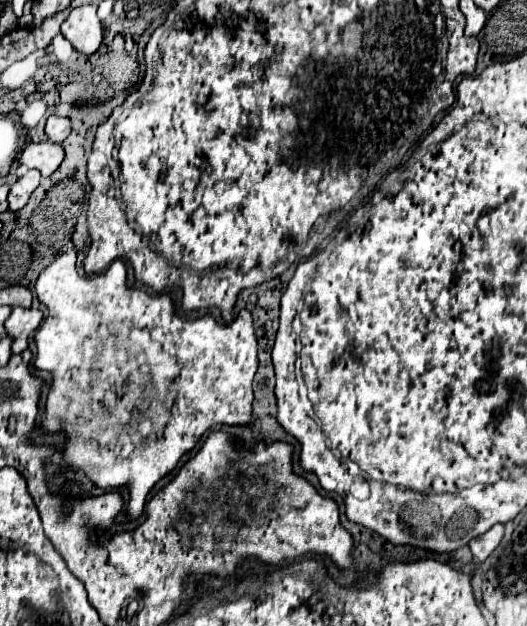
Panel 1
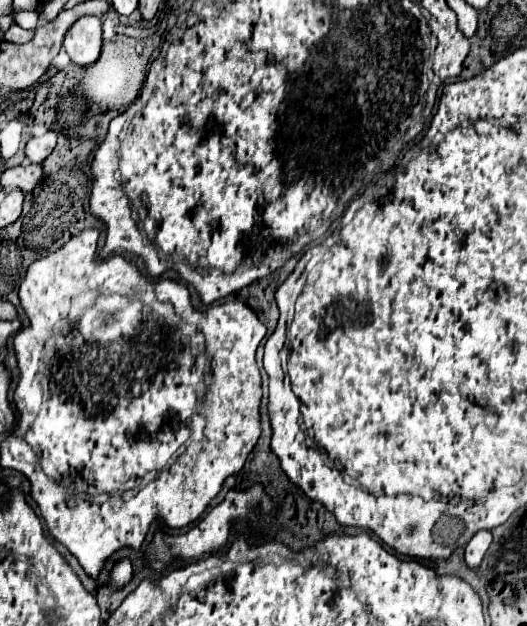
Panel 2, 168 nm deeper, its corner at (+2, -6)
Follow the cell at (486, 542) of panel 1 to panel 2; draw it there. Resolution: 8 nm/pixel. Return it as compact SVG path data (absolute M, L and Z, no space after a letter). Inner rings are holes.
M478 531L466 545L466 563L468 567L478 567L482 563L484 553L488 551L492 543L492 533L490 531Z

